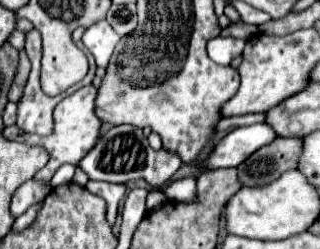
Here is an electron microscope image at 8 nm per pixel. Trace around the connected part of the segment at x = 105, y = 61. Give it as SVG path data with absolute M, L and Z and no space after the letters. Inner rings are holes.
M105 20L89 26L87 32L83 34L85 48L93 54L97 66L101 66L101 68L109 66L109 60L111 60L113 50L119 40L121 40L121 36L117 36L117 32L113 32L113 28Z

